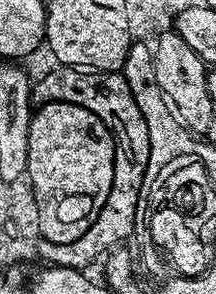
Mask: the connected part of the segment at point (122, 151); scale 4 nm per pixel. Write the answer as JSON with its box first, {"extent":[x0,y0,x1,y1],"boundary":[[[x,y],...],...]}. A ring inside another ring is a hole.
{"extent":[46,123,149,269],"boundary":[[[131,123],[131,127],[123,127],[123,135],[119,135],[115,142],[115,164],[113,165],[113,185],[109,189],[109,197],[97,213],[97,221],[93,228],[94,234],[99,234],[95,239],[95,247],[84,245],[51,245],[46,249],[48,264],[57,267],[73,267],[87,269],[95,258],[106,256],[112,249],[118,248],[122,239],[131,235],[131,230],[137,227],[135,214],[137,213],[138,197],[141,194],[141,185],[146,177],[146,165],[149,163],[149,132],[146,123]]]}

